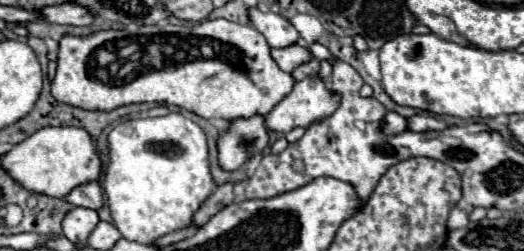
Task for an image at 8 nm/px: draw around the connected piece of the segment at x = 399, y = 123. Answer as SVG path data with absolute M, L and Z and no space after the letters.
M388 112L384 118L382 118L382 130L386 134L400 134L400 132L406 132L406 118L396 114L396 112Z

